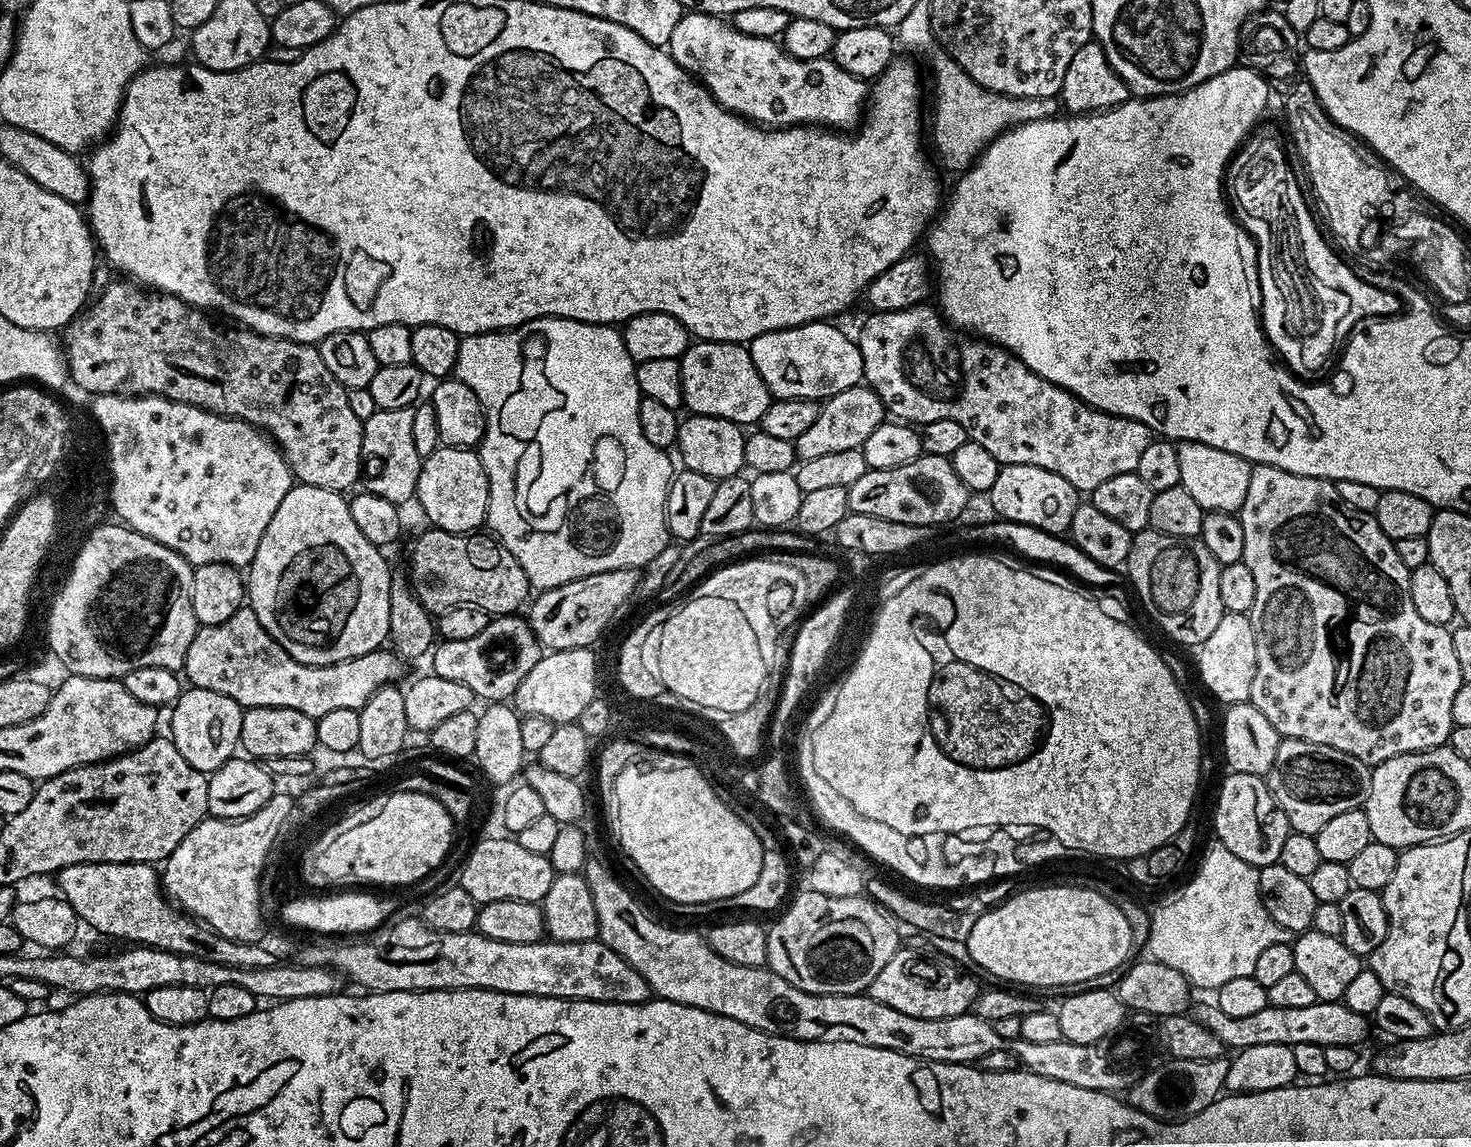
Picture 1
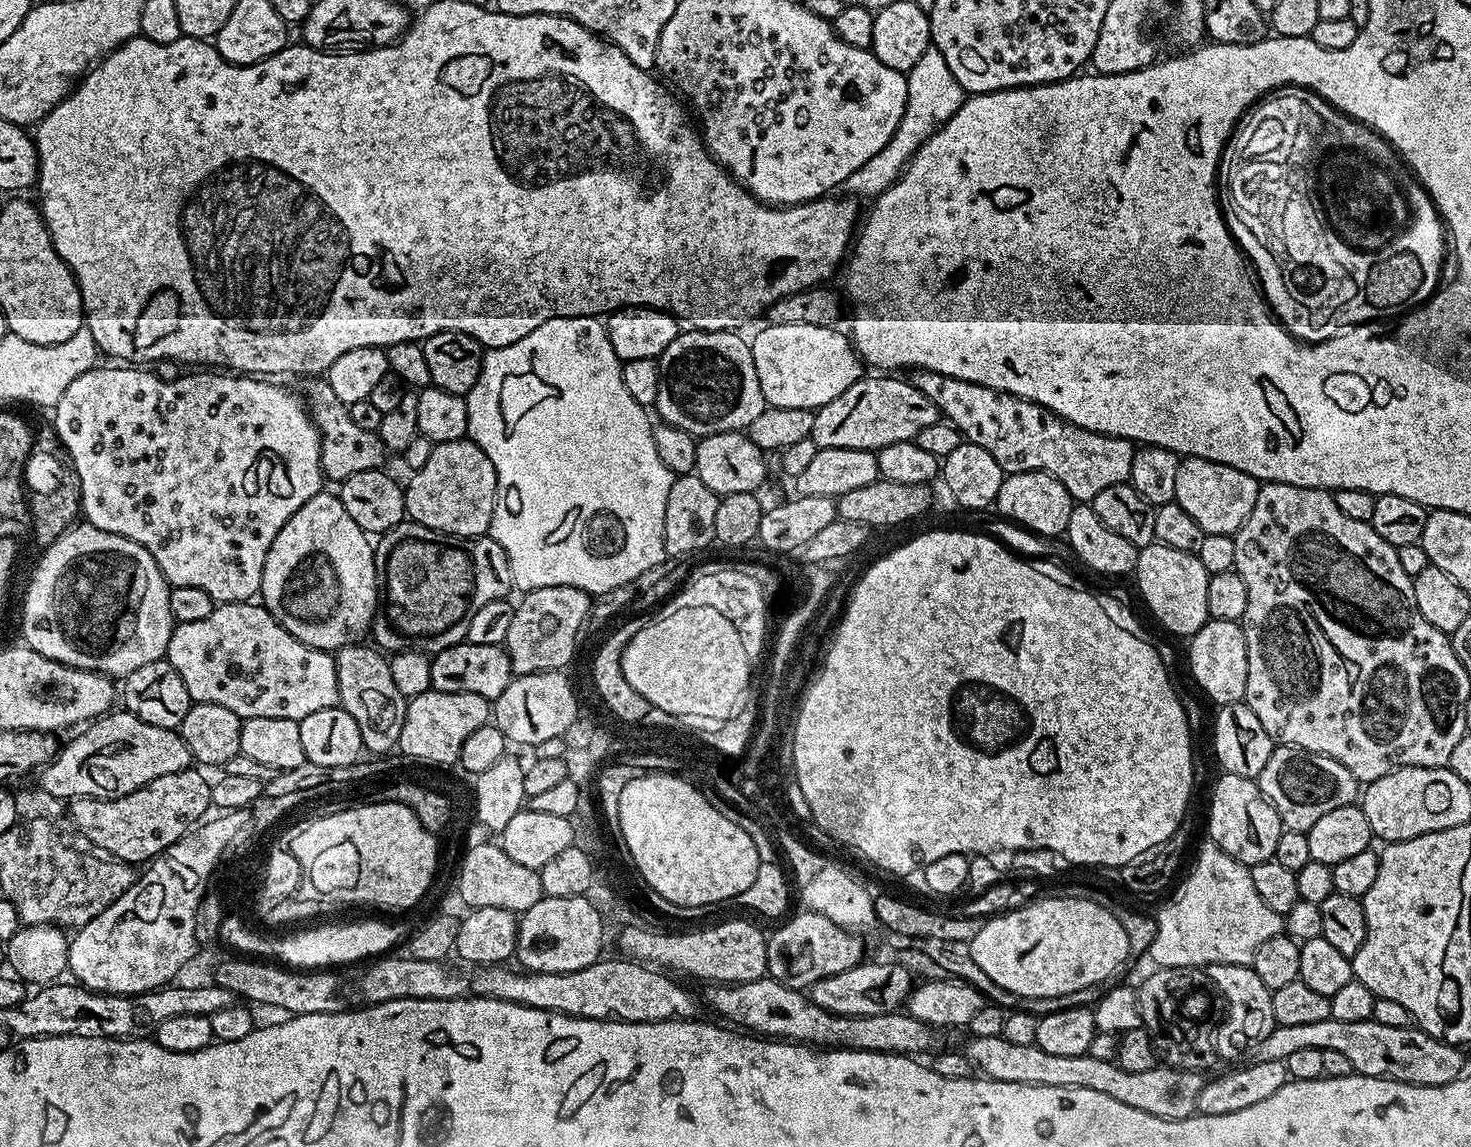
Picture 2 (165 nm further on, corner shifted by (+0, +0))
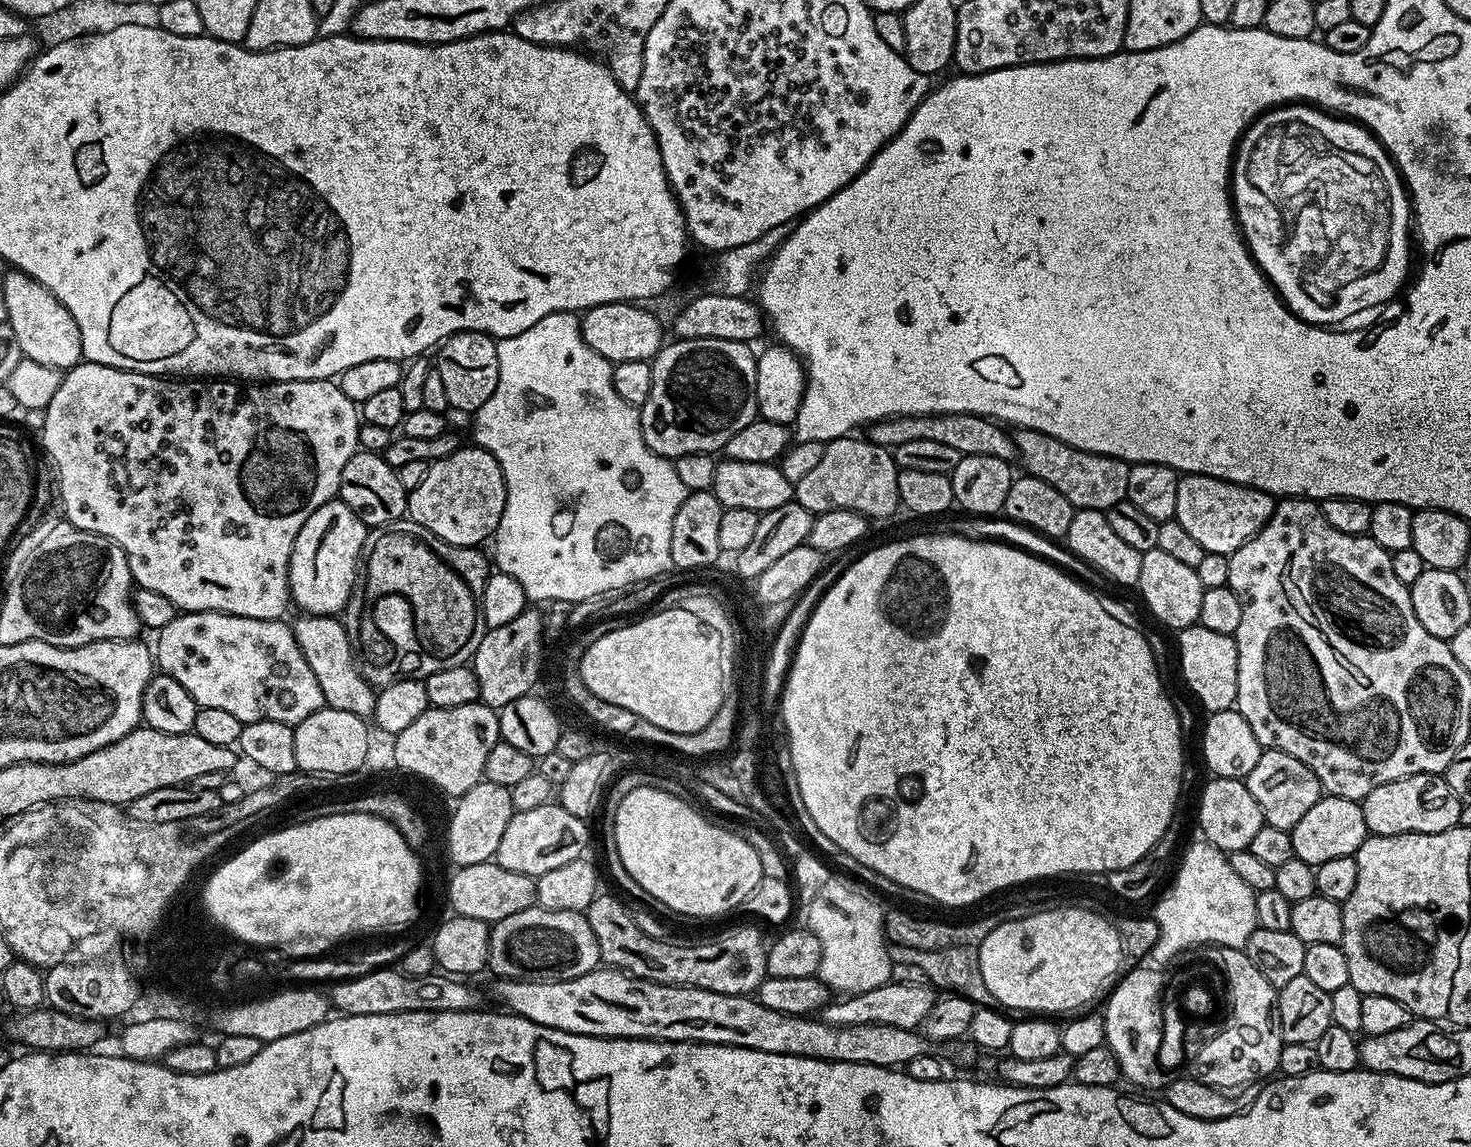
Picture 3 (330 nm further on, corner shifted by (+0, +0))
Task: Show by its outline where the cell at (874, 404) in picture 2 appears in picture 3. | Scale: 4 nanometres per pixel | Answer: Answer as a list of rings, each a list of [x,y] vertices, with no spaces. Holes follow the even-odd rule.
[[[938,414],[937,416],[892,416],[888,420],[878,420],[870,428],[870,439],[876,444],[881,444],[889,450],[896,448],[902,442],[918,442],[918,438],[930,438],[930,442],[943,442],[953,450],[958,450],[961,456],[989,456],[990,458],[1002,458],[1012,462],[1017,459],[1016,442],[1011,435],[1004,432],[997,421],[978,414]]]

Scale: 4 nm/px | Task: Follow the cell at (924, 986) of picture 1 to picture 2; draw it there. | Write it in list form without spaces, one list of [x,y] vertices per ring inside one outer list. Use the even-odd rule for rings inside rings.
[[[861,962],[842,974],[830,974],[807,989],[808,999],[822,1010],[833,1012],[835,1016],[873,1016],[883,1012],[897,1011],[912,993],[914,979],[900,964],[868,964]]]

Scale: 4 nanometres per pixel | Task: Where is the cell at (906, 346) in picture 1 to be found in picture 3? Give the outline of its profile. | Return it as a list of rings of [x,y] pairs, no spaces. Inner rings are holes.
[[[1016,428],[1014,439],[1019,463],[1024,463],[1023,471],[1054,486],[1062,498],[1072,503],[1073,509],[1107,513],[1110,506],[1118,506],[1118,502],[1127,500],[1130,465],[1125,460],[1078,450],[1074,446],[1066,446],[1066,442],[1058,442],[1058,438],[1050,438],[1029,428]]]

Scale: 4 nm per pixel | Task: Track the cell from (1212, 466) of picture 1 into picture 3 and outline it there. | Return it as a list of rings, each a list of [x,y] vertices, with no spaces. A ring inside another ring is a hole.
[[[1181,475],[1178,482],[1178,506],[1176,518],[1183,528],[1198,541],[1205,552],[1231,556],[1238,546],[1242,546],[1274,514],[1277,497],[1257,488],[1247,488],[1229,480],[1219,480],[1213,476]]]

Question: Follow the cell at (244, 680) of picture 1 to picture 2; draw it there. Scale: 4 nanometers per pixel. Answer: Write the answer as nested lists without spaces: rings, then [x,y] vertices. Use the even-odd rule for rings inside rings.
[[[224,602],[212,611],[210,618],[202,618],[202,622],[176,624],[172,629],[172,637],[168,643],[166,659],[172,663],[174,670],[178,670],[182,682],[186,682],[186,690],[190,694],[193,702],[198,704],[213,704],[214,706],[226,706],[226,710],[234,710],[234,714],[238,714],[241,721],[249,720],[250,718],[290,718],[291,720],[301,720],[302,718],[306,718],[306,714],[314,714],[317,710],[335,708],[340,702],[335,655],[331,651],[323,648],[311,648],[302,642],[298,642],[298,638],[294,638],[294,634],[287,632],[268,613],[267,608],[256,602]]]

